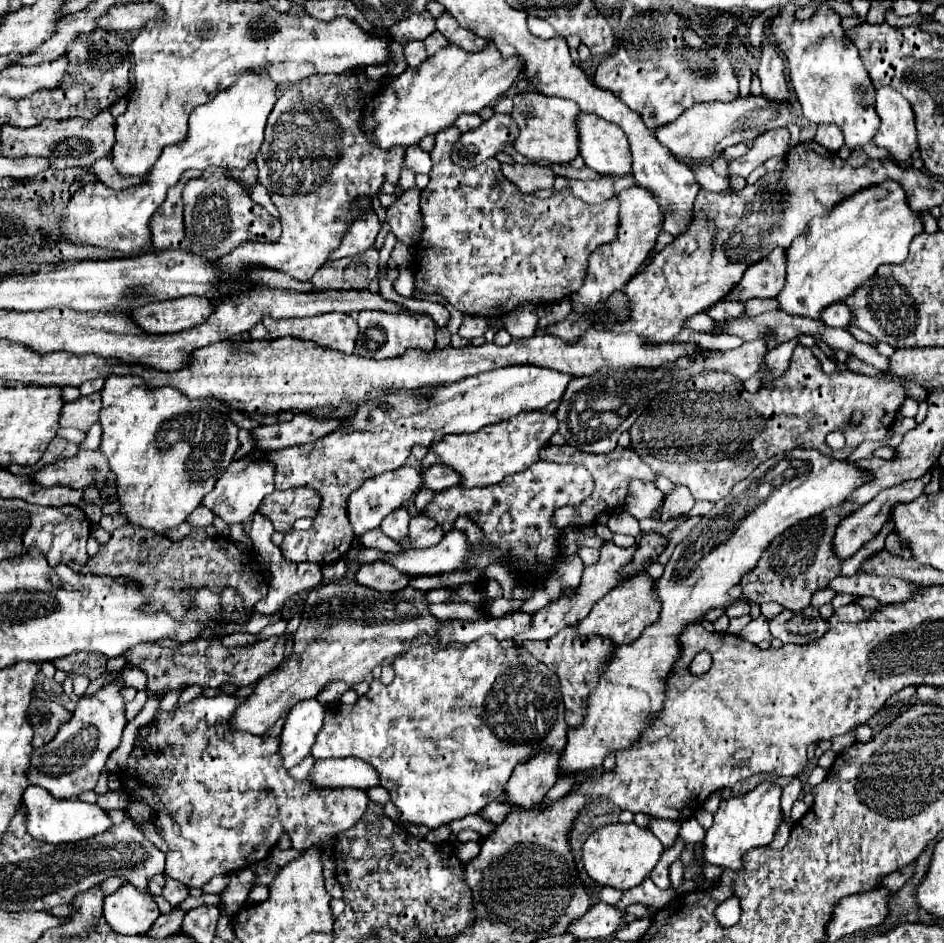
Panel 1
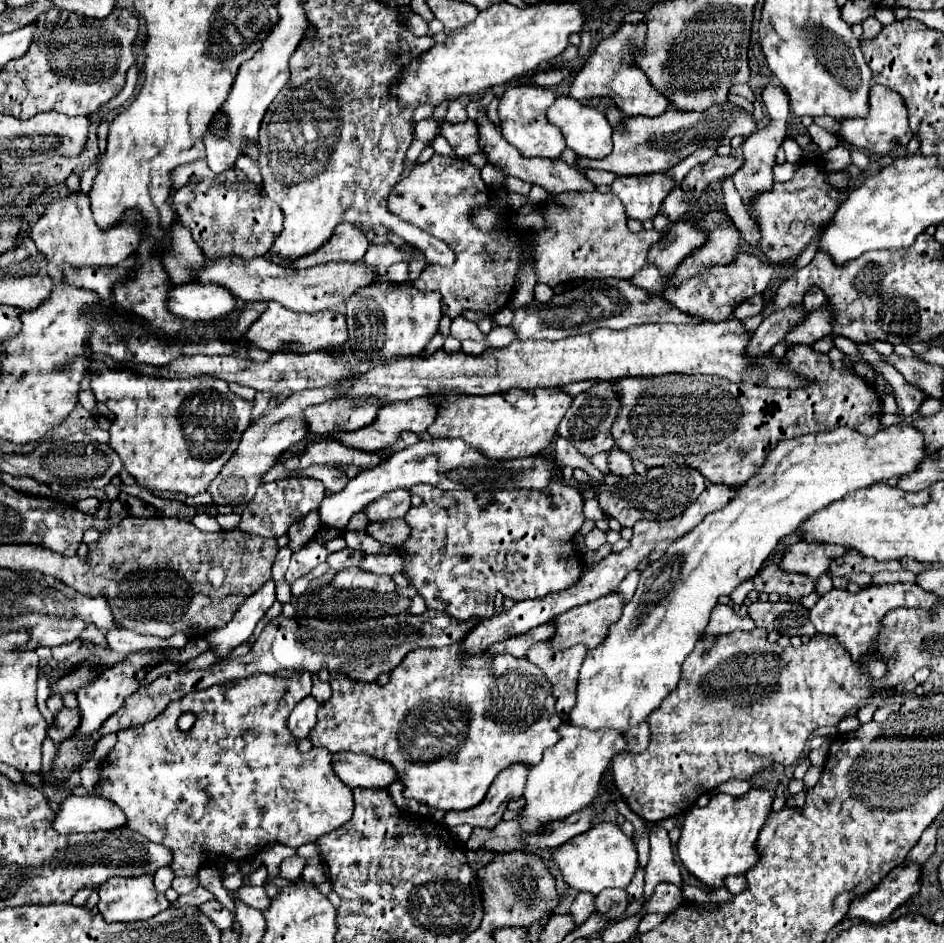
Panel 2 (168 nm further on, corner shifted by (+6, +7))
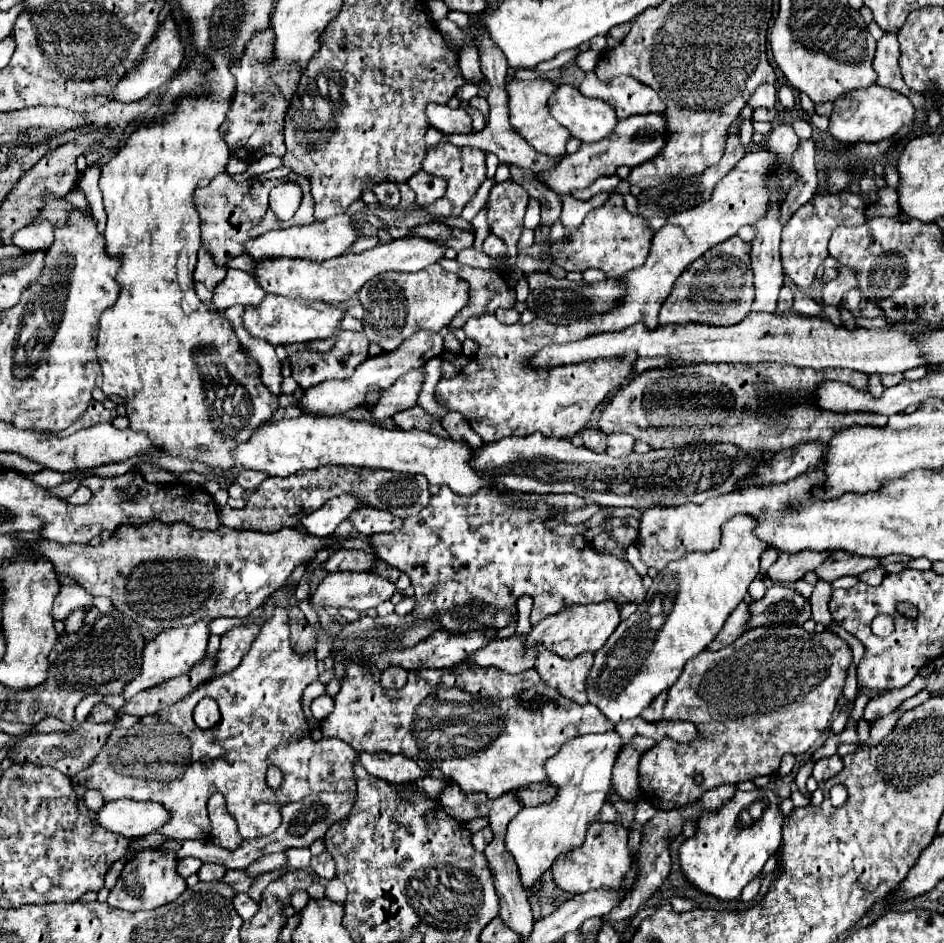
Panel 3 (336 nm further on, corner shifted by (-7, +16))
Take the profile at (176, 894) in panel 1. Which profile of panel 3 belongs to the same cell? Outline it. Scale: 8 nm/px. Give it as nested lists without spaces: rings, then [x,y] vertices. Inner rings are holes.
[[[203,864],[199,870],[199,878],[203,882],[211,882],[211,880],[221,880],[221,876],[225,876],[227,868],[221,864]]]

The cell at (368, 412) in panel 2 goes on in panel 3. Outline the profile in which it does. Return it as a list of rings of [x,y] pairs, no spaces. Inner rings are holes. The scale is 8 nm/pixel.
[[[423,368],[411,370],[401,376],[389,390],[383,390],[379,404],[373,408],[373,418],[391,418],[395,412],[409,410],[419,404],[419,392],[423,388]]]

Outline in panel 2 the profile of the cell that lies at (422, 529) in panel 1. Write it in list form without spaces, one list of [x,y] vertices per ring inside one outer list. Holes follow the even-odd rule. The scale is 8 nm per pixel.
[[[392,519],[392,521],[370,523],[366,533],[370,533],[382,545],[400,547],[400,545],[404,545],[404,541],[408,541],[410,529],[408,529],[408,523],[404,519]]]

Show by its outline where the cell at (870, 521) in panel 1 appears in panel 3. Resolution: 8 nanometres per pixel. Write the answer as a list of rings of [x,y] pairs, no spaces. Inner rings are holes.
[[[797,552],[797,554],[779,554],[779,560],[767,570],[767,578],[773,582],[797,582],[807,572],[813,572],[825,562],[829,554],[825,552]]]

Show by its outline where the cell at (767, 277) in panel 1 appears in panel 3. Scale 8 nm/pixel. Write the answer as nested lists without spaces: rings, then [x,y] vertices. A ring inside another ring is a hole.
[[[737,236],[713,246],[705,256],[699,256],[689,268],[677,278],[671,294],[659,312],[659,324],[685,324],[699,322],[711,326],[733,326],[751,312],[753,304],[753,272],[749,268],[751,246]],[[707,292],[713,292],[713,306],[707,306]]]

